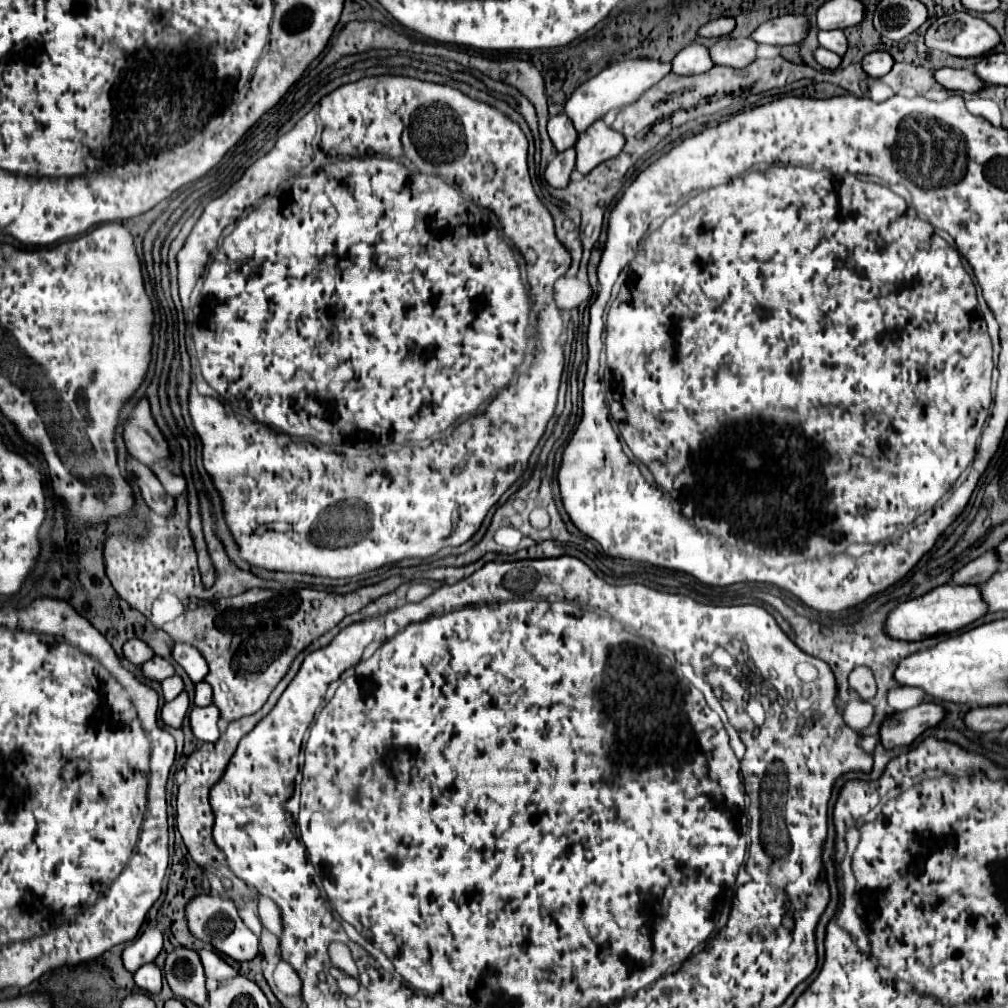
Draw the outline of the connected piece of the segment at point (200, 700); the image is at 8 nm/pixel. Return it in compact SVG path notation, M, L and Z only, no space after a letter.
M199 682L195 686L195 704L197 706L209 706L211 704L211 698L213 698L213 690L207 682Z

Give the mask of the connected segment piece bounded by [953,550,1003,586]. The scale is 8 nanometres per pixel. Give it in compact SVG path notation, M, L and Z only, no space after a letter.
M989 550L983 556L971 560L967 566L963 566L959 572L955 572L953 582L955 584L983 586L983 582L987 582L1001 568L1001 564L1003 564L997 556L999 556L997 550Z

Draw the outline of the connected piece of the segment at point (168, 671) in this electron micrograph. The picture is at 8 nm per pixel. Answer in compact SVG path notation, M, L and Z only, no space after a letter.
M153 656L149 662L145 662L145 664L143 664L143 672L145 672L147 678L159 680L159 682L175 674L171 662L167 662L167 660L161 658L161 656Z

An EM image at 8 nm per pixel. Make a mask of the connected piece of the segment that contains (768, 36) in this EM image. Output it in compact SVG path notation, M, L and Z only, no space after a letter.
M787 14L761 24L751 38L759 44L775 44L775 46L801 44L809 34L809 26L811 26L809 16Z

